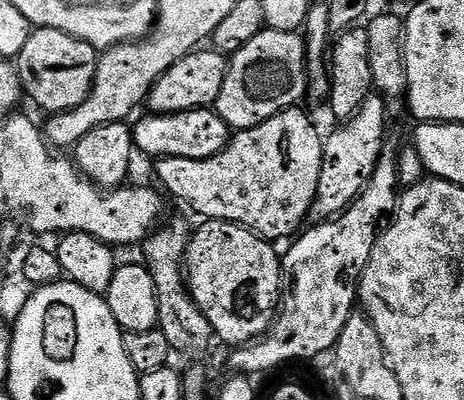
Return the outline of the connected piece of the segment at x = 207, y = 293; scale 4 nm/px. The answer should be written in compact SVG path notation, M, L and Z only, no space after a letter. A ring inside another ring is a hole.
M205 220L200 224L202 226L198 230L196 227L192 231L183 263L189 294L203 312L203 316L207 316L214 335L220 341L222 338L223 341L230 342L230 347L240 348L266 334L273 325L283 297L281 258L273 251L272 241L253 233L245 226L212 220Z

